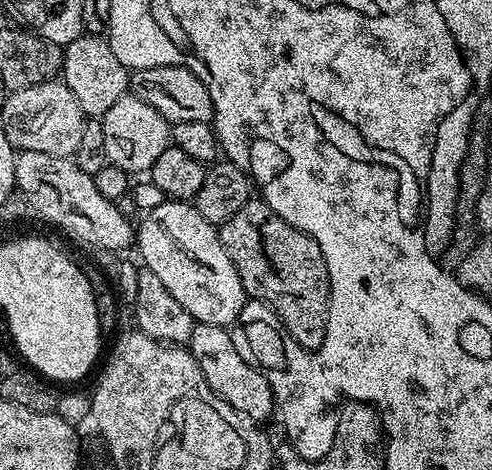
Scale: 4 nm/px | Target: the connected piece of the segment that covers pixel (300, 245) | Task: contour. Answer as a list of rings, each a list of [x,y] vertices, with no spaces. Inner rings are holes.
[[[258,196],[251,197],[250,201],[244,204],[244,208],[236,212],[236,216],[222,223],[220,237],[226,249],[230,251],[230,259],[247,295],[270,306],[284,329],[304,348],[310,350],[320,348],[324,344],[330,315],[330,277],[328,264],[324,264],[324,252],[320,252],[320,244],[316,244],[312,236],[300,232],[300,228],[292,228],[292,224],[288,224],[284,216],[272,212],[270,205]]]

